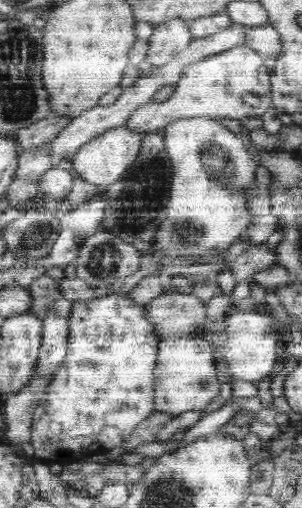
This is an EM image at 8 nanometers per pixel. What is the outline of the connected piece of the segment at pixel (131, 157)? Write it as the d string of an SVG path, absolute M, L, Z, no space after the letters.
M126 127L108 129L95 136L90 142L78 149L72 157L73 172L79 178L99 187L105 187L118 182L137 159L143 141L143 134L132 132Z

